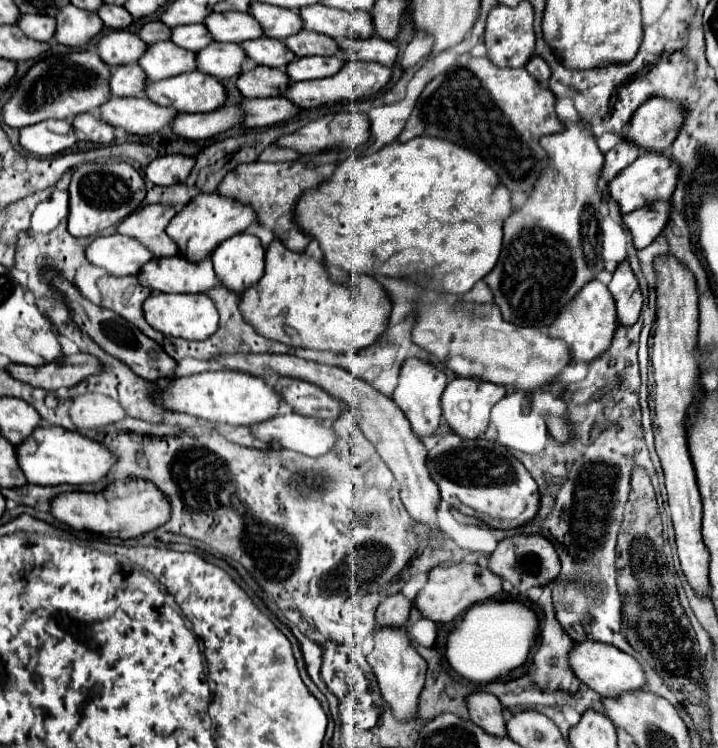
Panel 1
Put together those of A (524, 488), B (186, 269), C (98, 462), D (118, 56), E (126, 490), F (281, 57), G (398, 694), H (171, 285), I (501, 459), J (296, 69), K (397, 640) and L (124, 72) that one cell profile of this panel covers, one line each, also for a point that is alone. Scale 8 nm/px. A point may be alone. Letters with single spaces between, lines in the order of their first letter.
A I
B H
C
D
E
F
G K
J
L

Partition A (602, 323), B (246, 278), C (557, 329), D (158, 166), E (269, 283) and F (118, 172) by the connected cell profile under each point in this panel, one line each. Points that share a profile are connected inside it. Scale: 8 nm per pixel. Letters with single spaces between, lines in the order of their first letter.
A C
B
D
E
F

